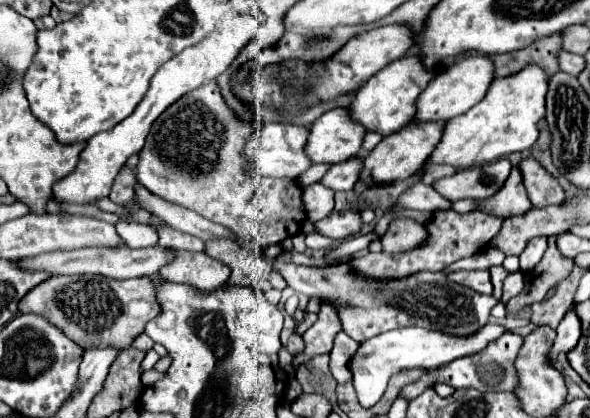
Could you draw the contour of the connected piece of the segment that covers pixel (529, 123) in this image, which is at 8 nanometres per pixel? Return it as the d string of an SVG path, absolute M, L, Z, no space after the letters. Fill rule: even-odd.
M528 65L512 77L494 79L488 87L488 93L480 103L460 117L454 117L446 123L444 133L428 161L416 171L424 175L430 165L452 165L454 169L472 169L496 159L502 159L514 151L530 149L538 139L536 123L544 117L544 99L548 89L548 75L536 65Z

